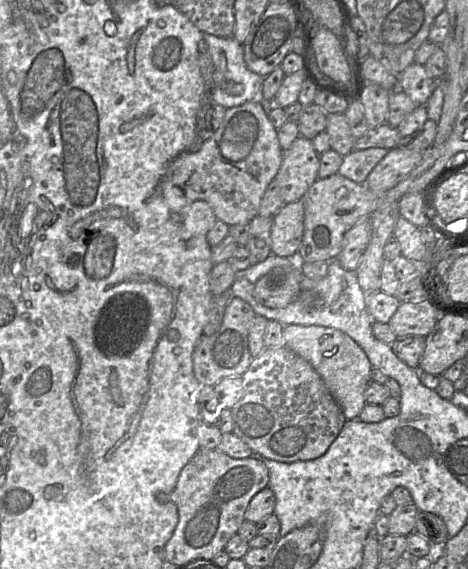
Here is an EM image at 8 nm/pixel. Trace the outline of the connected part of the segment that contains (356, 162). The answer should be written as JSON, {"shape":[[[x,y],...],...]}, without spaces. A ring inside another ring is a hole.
{"shape":[[[384,148],[353,150],[350,154],[344,156],[338,173],[356,183],[362,184],[388,152],[389,150]]]}

